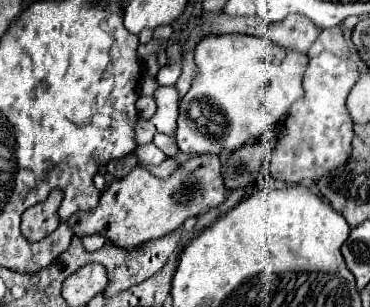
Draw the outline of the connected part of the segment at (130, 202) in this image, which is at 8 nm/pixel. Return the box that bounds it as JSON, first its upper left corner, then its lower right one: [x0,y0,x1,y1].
[69,155,227,251]

